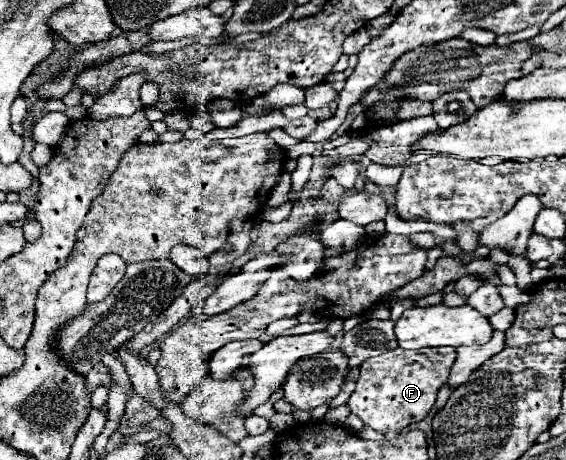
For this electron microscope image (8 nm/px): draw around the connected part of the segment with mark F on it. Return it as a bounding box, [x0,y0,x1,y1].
[346,346,456,432]

